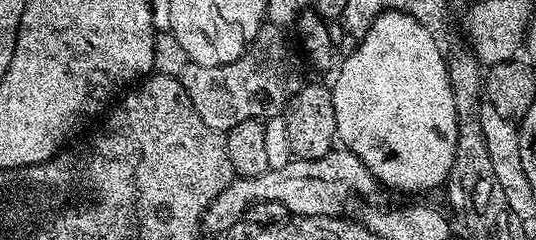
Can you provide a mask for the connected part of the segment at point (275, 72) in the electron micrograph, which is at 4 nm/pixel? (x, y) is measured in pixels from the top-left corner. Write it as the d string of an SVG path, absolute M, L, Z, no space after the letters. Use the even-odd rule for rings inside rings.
M264 23L250 40L250 46L232 63L216 67L189 64L181 75L184 91L196 107L196 115L208 123L208 127L225 131L244 123L244 119L262 121L277 117L285 110L286 104L294 98L294 93L302 88L301 54L296 53L283 30L277 25Z

